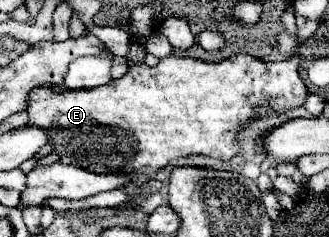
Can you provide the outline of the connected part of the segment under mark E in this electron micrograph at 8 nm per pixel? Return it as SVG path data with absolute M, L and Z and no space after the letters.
M131 43L126 54L130 59L128 72L106 86L56 92L52 84L44 84L28 94L28 124L42 128L48 134L48 142L54 146L54 154L60 156L62 164L74 164L100 174L152 174L170 160L188 154L228 160L238 152L238 130L242 130L262 108L270 106L276 112L282 112L302 106L306 98L306 86L298 74L300 64L294 62L294 56L276 64L266 64L248 54L232 56L220 64L206 64L188 56L166 56L158 66L150 68L143 61L145 51L143 45Z

